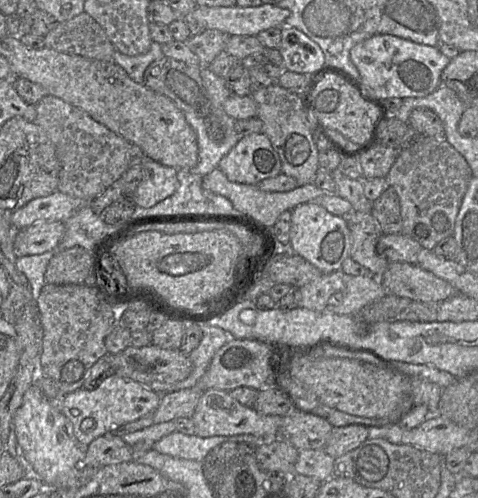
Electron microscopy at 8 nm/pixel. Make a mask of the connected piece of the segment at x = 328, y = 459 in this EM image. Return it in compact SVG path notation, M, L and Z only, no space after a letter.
M323 449L298 450L293 473L324 482L332 476L333 464L334 458Z

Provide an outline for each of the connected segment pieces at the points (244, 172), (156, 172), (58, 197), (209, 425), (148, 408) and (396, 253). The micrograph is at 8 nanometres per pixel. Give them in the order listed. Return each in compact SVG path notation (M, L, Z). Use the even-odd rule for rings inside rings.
M263 132L240 138L218 168L230 181L250 185L282 173L280 157Z
M149 159L140 167L143 178L133 193L136 206L151 208L175 193L179 186L176 169Z
M57 190L48 196L28 202L9 215L9 221L16 230L22 230L38 222L59 221L64 223L89 202Z
M209 389L202 392L191 419L195 426L195 435L198 437L247 434L258 437L262 441L268 441L280 438L283 416L261 414L253 407L240 404L230 395L230 391Z
M111 375L93 391L81 388L67 394L62 402L62 414L71 423L74 436L78 442L88 446L96 438L151 413L158 407L162 395L132 380ZM85 419L91 419L94 423L93 429L87 433L82 432L80 428Z
M403 233L382 234L377 242L377 252L389 262L417 264L423 247Z

